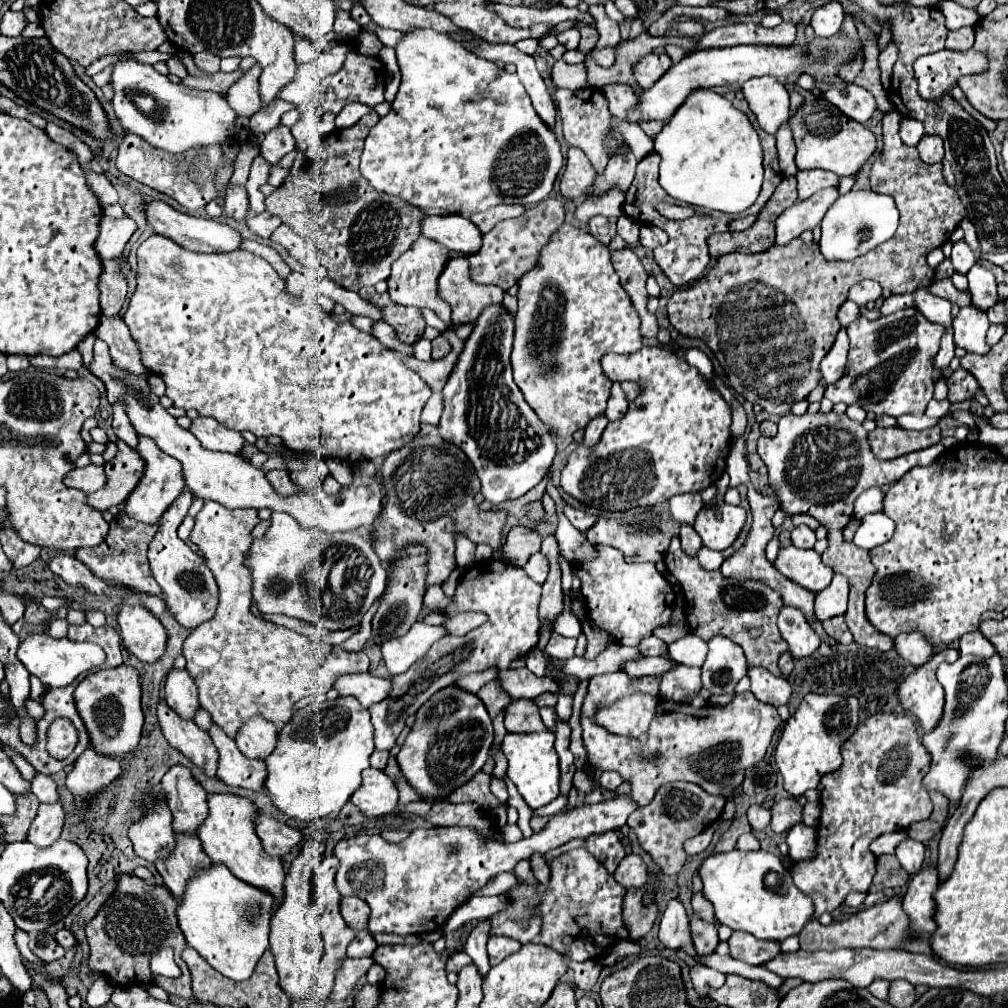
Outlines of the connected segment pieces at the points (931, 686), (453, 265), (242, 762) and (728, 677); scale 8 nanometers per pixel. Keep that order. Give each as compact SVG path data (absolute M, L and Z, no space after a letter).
M955 649L939 651L899 685L899 701L903 709L911 711L927 733L937 727L937 721L941 721L945 705L945 693L935 679L935 671L943 661L957 661L957 657L959 651Z
M451 253L439 277L439 295L453 307L451 321L455 325L473 323L481 315L481 309L499 305L503 291L495 285L479 285L469 275L469 261L459 253Z
M219 725L211 727L211 739L219 751L219 771L217 777L231 785L231 787L243 787L251 791L265 791L265 777L267 769L263 761L247 759L235 745L233 739L229 739Z
M723 635L713 637L709 641L707 661L703 663L703 687L713 695L733 693L743 675L747 675L743 649Z

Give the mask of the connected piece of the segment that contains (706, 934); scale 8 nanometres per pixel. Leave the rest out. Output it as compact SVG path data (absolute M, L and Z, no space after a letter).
M693 915L691 917L691 935L693 935L693 943L699 951L699 955L713 955L715 953L715 947L719 944L715 923L707 923L701 917Z

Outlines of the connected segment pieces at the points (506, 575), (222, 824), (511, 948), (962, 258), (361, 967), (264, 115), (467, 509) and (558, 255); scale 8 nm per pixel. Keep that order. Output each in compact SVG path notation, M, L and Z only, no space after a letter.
M487 559L475 563L465 571L453 601L441 609L447 617L453 617L463 611L481 611L489 621L469 631L465 637L443 637L439 639L421 661L417 661L407 673L393 677L393 693L389 699L369 707L371 723L375 727L375 749L389 751L395 747L397 737L405 729L407 717L415 715L433 693L453 685L457 677L485 671L489 667L507 669L509 663L517 657L527 655L537 647L539 641L539 619L537 607L541 599L541 585L535 583L521 567L511 565L503 559Z
M219 793L219 795L209 795L209 817L203 821L199 827L199 839L203 843L203 851L209 855L213 863L223 863L237 879L265 889L269 895L273 895L275 905L273 911L279 909L283 903L283 881L285 881L285 871L281 865L279 857L271 857L263 851L259 837L255 835L255 823L253 817L257 815L253 803L249 799L241 799L237 795L229 793Z
M491 935L487 941L487 953L491 959L491 965L501 963L505 957L509 957L511 953L517 953L521 949L521 943L509 937L495 937Z
M957 241L953 245L951 261L953 261L953 267L955 267L957 273L967 275L967 271L977 263L977 257L975 257L975 253L969 249L969 245L965 241Z
M365 957L365 959L345 959L341 963L341 969L337 973L337 981L335 981L335 987L333 987L333 993L329 995L331 1001L341 1001L345 999L359 977L363 977L369 971L369 967L373 965L373 959L371 957Z
M277 99L273 101L273 105L265 111L257 111L257 115L251 117L251 129L257 131L257 133L269 133L275 125L279 125L279 119L285 111L293 109L291 103L283 101L283 99Z
M413 441L413 445L405 445L389 453L377 475L383 483L385 503L379 513L379 523L371 533L371 541L387 571L391 571L393 559L383 559L383 555L395 555L407 541L419 541L427 547L427 587L443 583L455 569L457 533L465 535L473 543L489 545L493 553L501 549L507 513L479 509L475 503L475 495L481 491L479 477L473 463L465 459L465 453L461 453L457 445L449 445L445 441L433 445Z
M561 225L561 229L557 229L557 233L553 233L553 237L549 239L549 245L545 245L545 249L541 251L541 257L537 259L537 265L533 269L529 269L529 273L525 273L519 281L519 311L517 311L517 319L515 319L515 341L513 341L513 353L511 353L511 365L513 365L513 377L515 377L515 383L519 385L525 401L533 407L533 411L539 415L539 419L553 427L555 429L555 435L557 437L565 437L565 435L573 435L577 429L583 429L591 419L595 419L597 415L605 413L605 407L607 407L607 399L611 395L611 379L603 373L601 369L601 357L605 353L631 353L631 351L637 351L643 343L643 337L639 333L639 325L641 325L641 319L629 299L629 295L625 293L625 289L621 287L619 283L619 277L611 265L611 253L609 253L609 247L599 243L583 225Z

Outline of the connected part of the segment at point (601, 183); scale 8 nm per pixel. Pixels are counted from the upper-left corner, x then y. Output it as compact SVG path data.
M627 145L619 147L617 153L613 153L613 157L609 159L605 173L597 175L593 195L601 195L615 185L619 185L623 191L627 191L635 177L635 165L637 165L637 159L635 159L633 151Z

